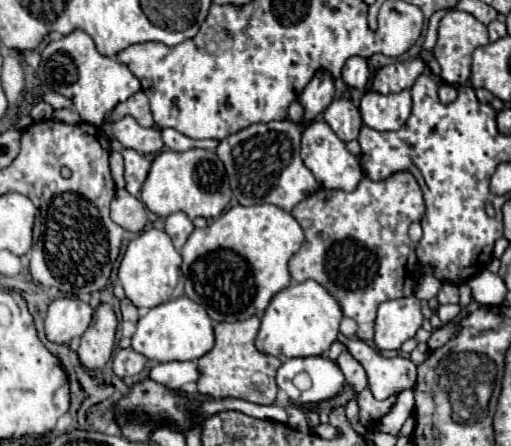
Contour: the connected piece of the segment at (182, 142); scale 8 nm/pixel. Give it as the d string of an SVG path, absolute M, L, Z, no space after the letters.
M164 129L162 131L162 141L172 151L188 151L188 149L210 149L212 151L218 143L216 139L202 139L202 141L190 139L190 137L178 133L176 129Z

